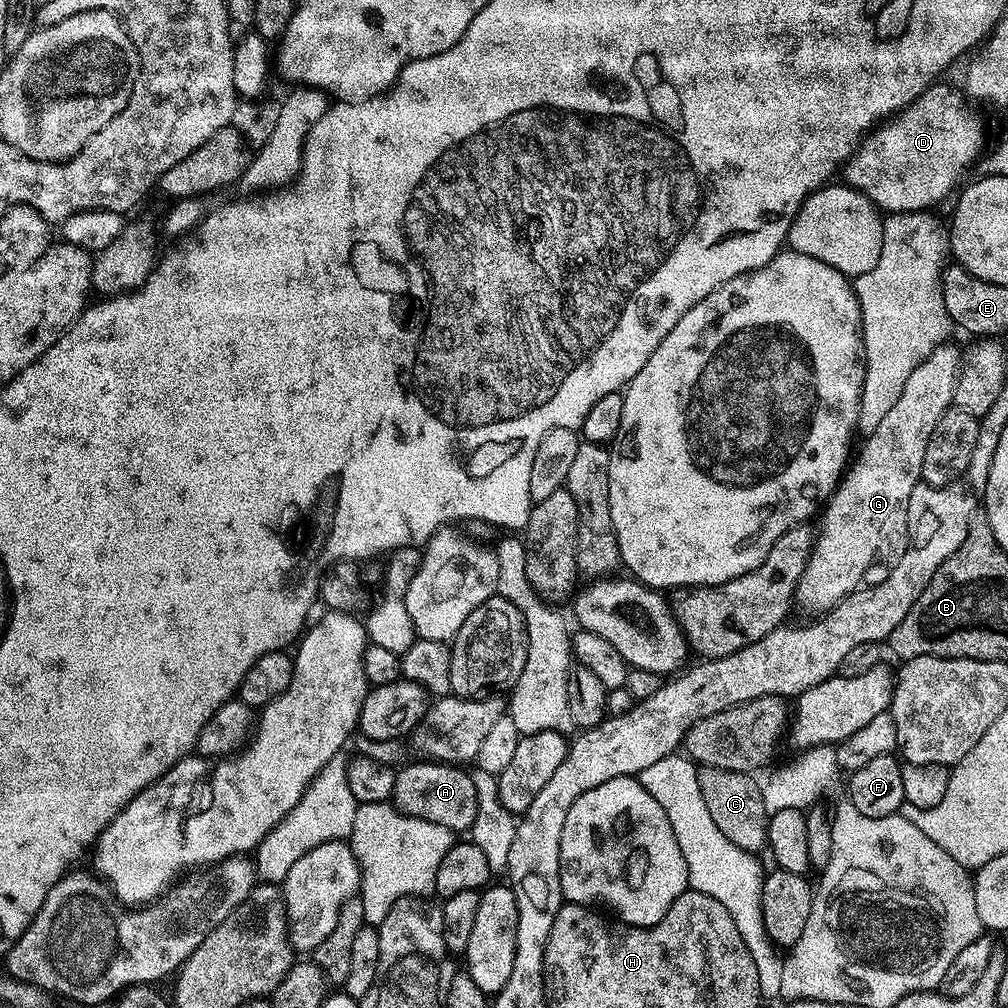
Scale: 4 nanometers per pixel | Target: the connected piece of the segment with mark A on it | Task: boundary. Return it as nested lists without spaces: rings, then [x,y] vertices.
[[[439,762],[408,764],[396,773],[392,800],[407,816],[417,816],[426,822],[446,826],[454,834],[467,833],[478,812],[478,794],[471,775],[460,766]]]

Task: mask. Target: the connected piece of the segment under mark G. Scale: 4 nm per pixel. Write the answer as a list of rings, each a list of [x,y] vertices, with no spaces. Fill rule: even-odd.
[[[945,342],[937,346],[931,354],[906,378],[906,386],[902,386],[902,394],[894,407],[886,413],[886,418],[878,422],[872,432],[867,433],[864,446],[860,450],[860,457],[856,465],[849,467],[843,473],[836,491],[823,505],[820,520],[820,532],[815,533],[812,553],[800,584],[796,588],[797,597],[802,601],[808,600],[812,608],[827,610],[833,608],[839,600],[845,600],[850,593],[861,587],[864,575],[872,568],[875,560],[895,562],[902,558],[908,549],[908,503],[914,486],[922,480],[922,458],[926,458],[926,446],[934,426],[938,426],[938,418],[947,408],[953,407],[952,395],[956,389],[956,380],[960,376],[962,367],[962,352]]]

